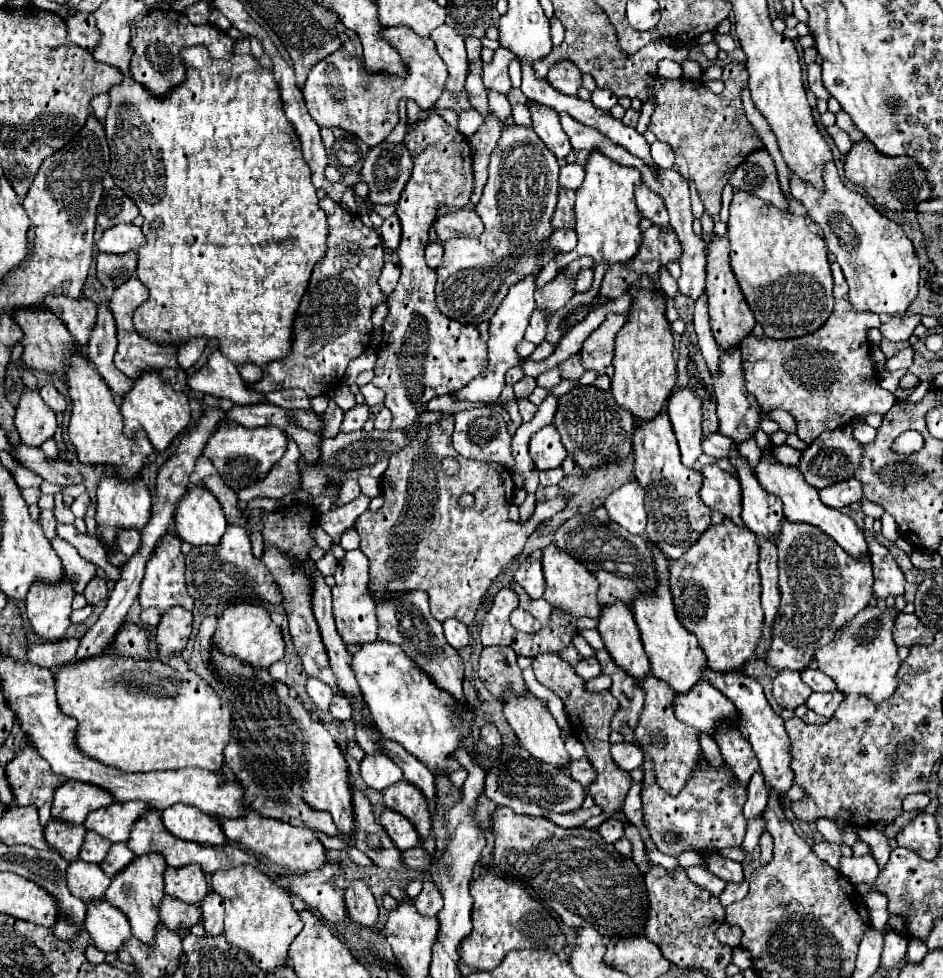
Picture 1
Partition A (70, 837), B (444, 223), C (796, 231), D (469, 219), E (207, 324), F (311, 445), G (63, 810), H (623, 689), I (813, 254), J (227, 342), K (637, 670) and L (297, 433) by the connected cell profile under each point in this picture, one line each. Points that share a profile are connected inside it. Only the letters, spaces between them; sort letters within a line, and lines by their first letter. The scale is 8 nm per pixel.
A
B D
C I
E J
F L
G
H
K

